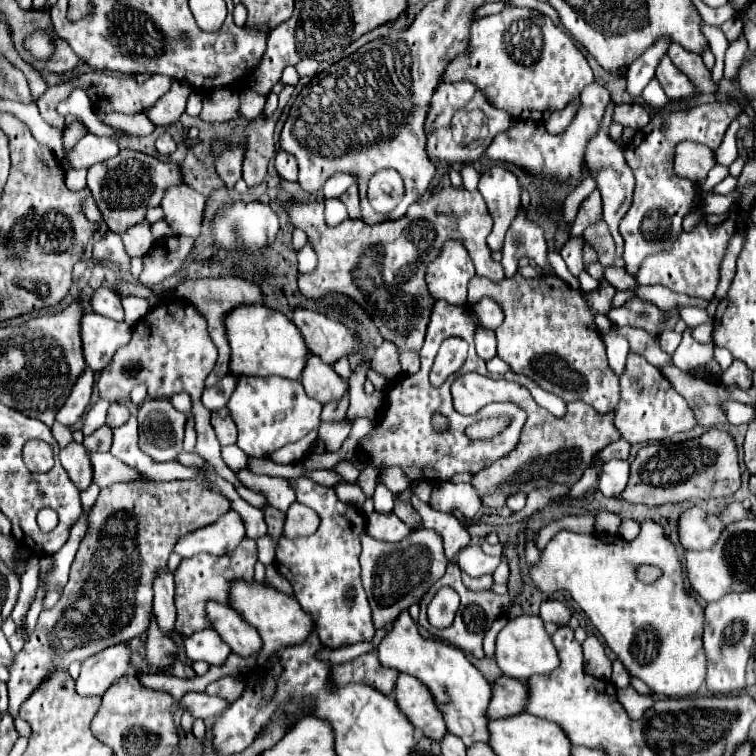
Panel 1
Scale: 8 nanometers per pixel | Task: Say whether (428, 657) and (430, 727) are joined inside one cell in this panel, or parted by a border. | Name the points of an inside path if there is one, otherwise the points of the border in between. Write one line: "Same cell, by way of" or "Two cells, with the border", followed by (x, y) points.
Two cells, with the border (400, 674), (408, 673), (413, 675), (413, 677), (417, 677), (431, 690), (438, 708), (440, 708), (441, 713), (444, 715), (448, 733)

